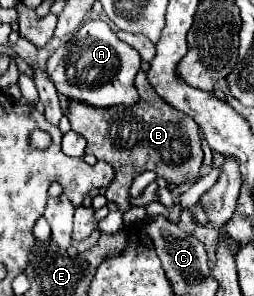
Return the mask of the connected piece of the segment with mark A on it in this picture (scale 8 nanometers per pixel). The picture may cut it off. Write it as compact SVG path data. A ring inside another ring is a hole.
M91 20L81 26L81 30L47 62L49 78L55 88L67 98L79 98L91 106L109 108L109 106L131 106L139 100L135 90L135 74L139 72L141 58L135 48L121 42L115 32L103 20Z

